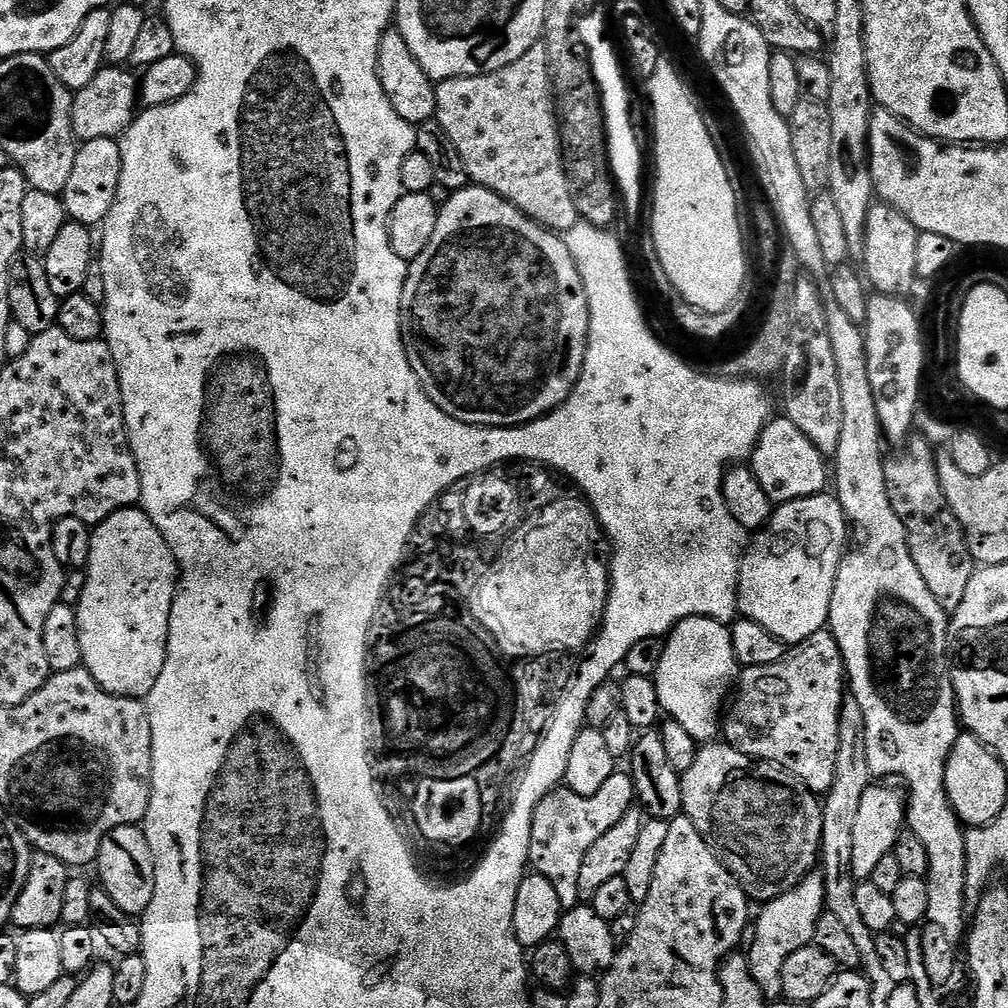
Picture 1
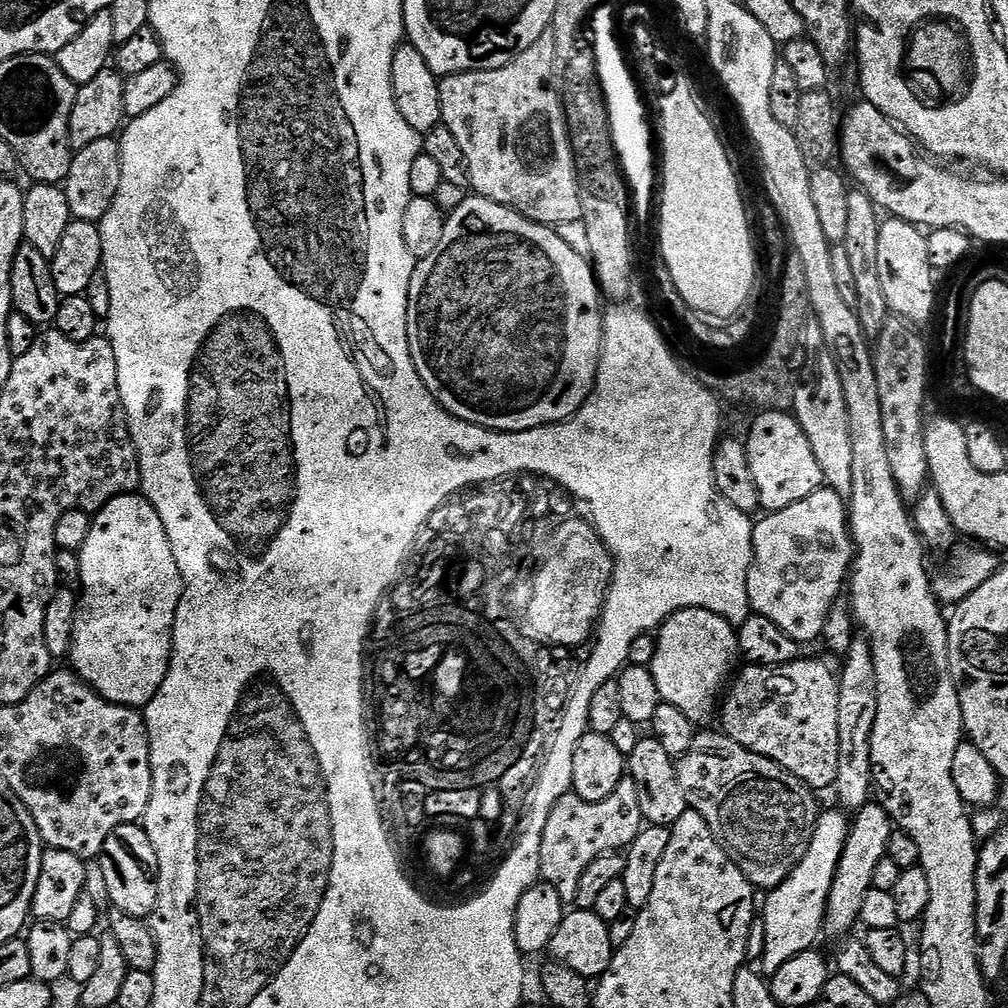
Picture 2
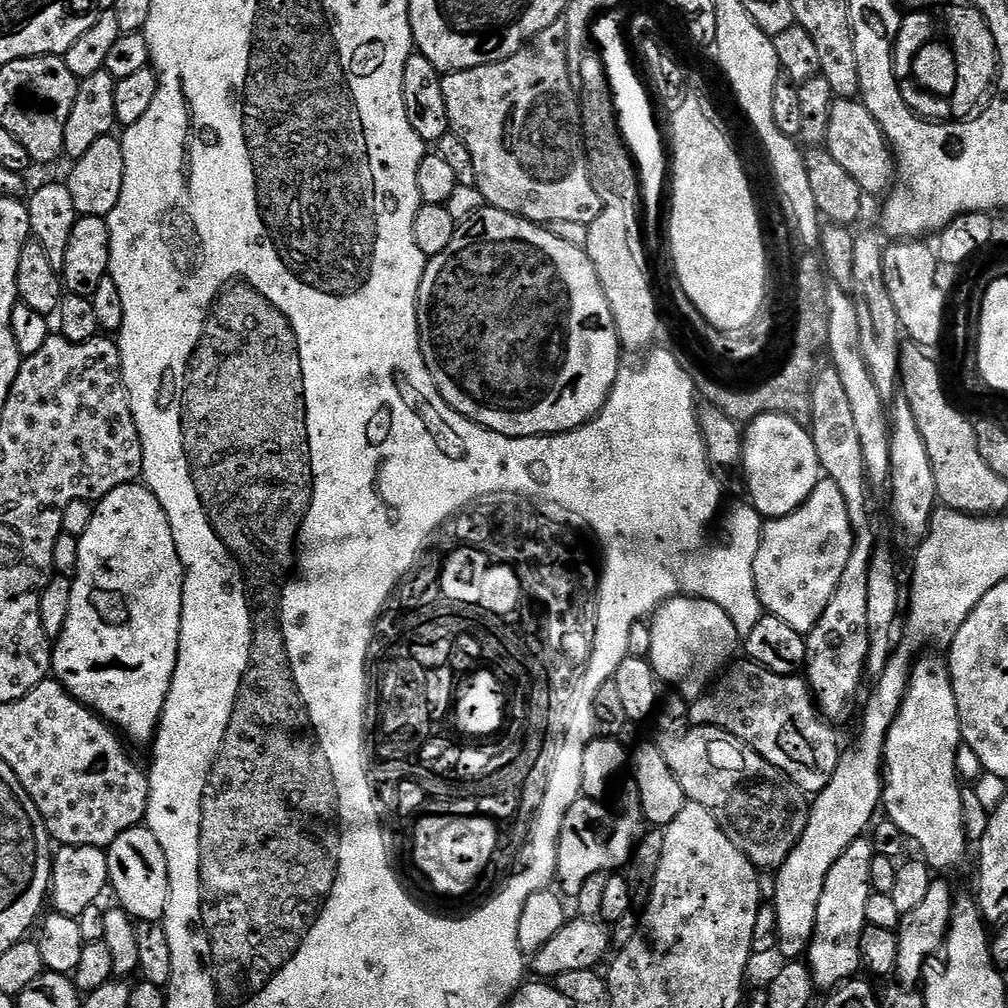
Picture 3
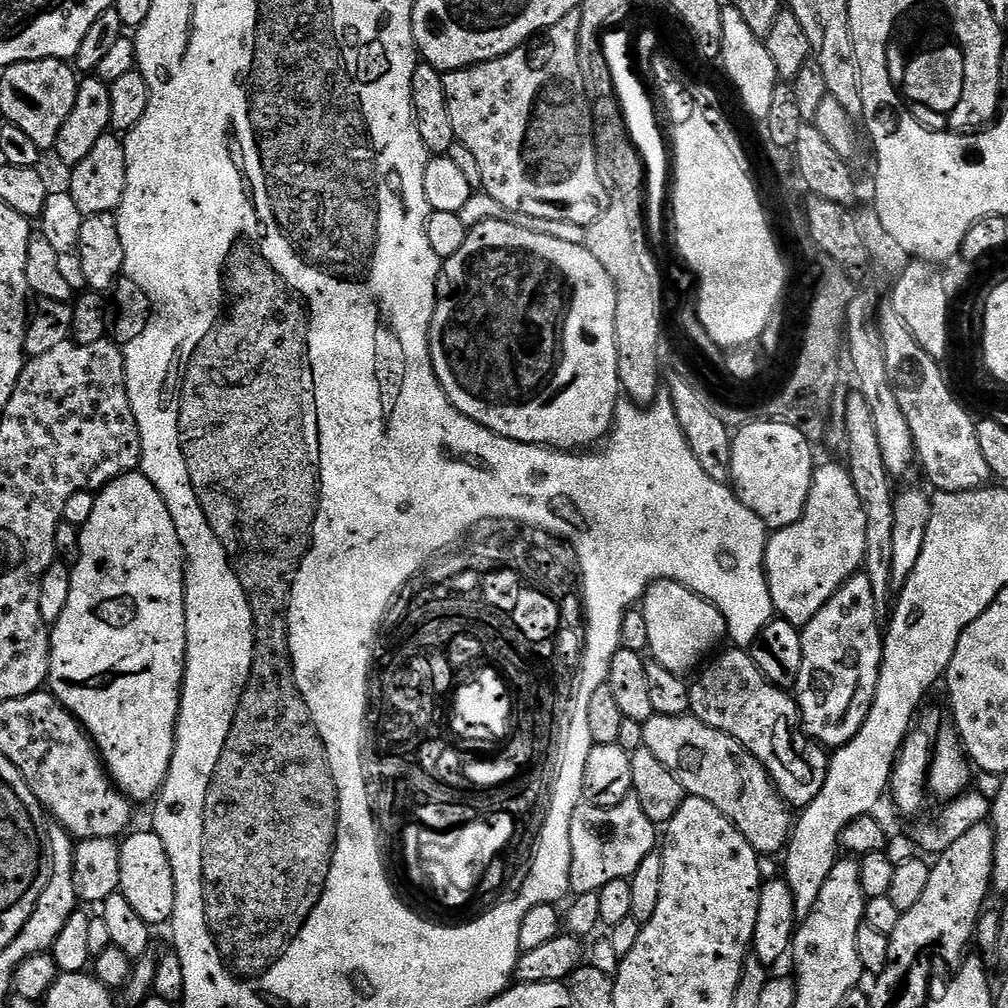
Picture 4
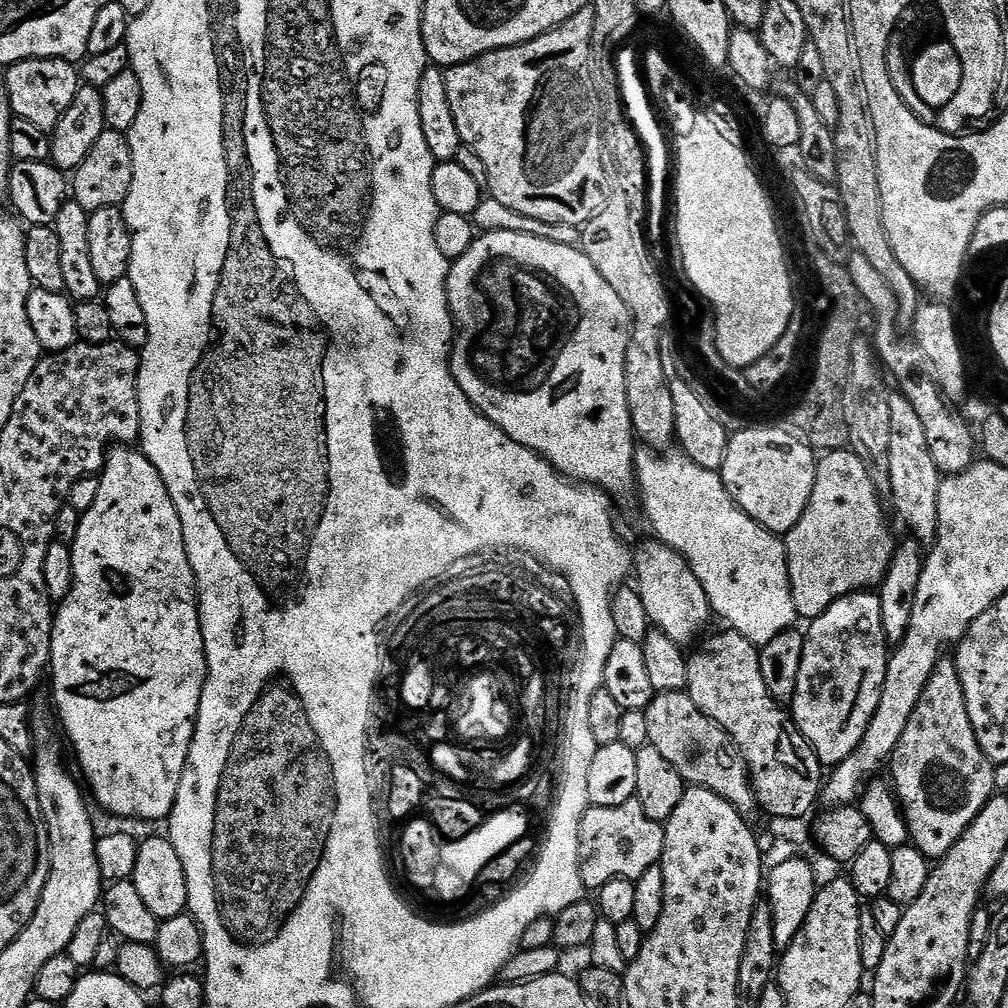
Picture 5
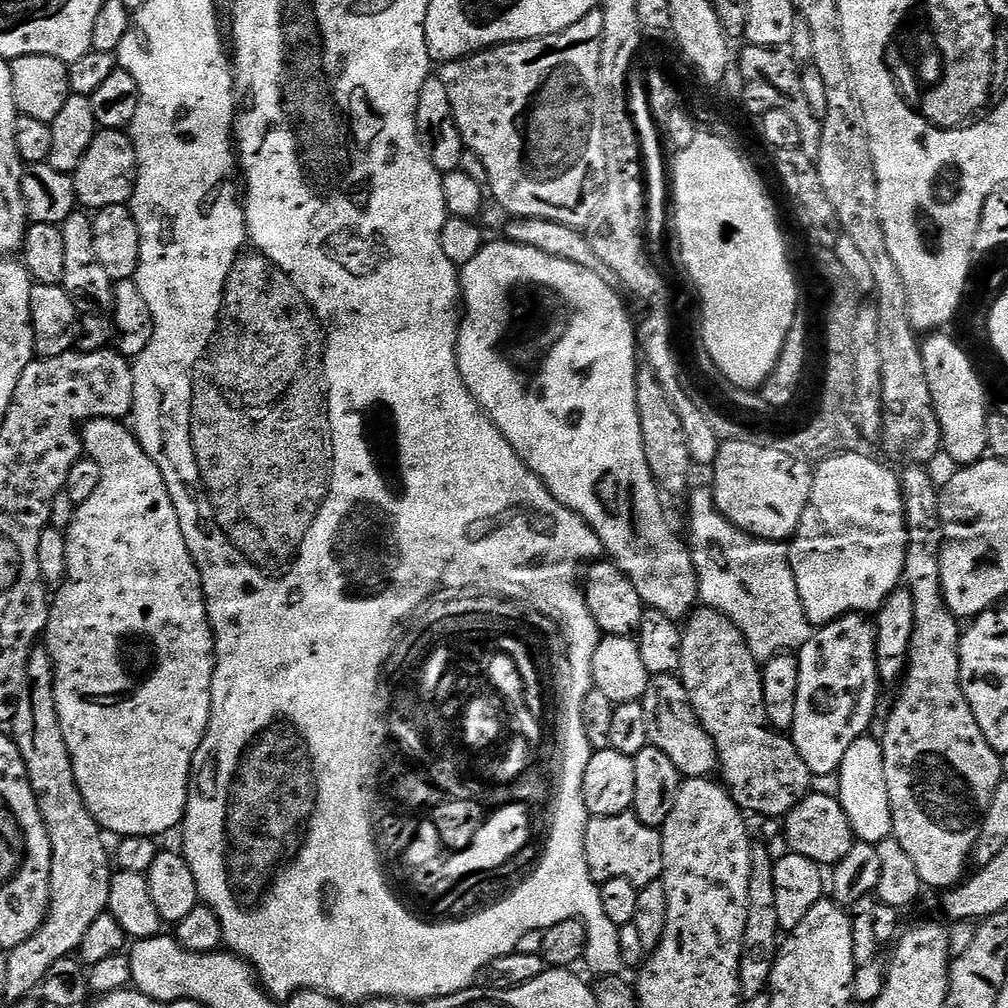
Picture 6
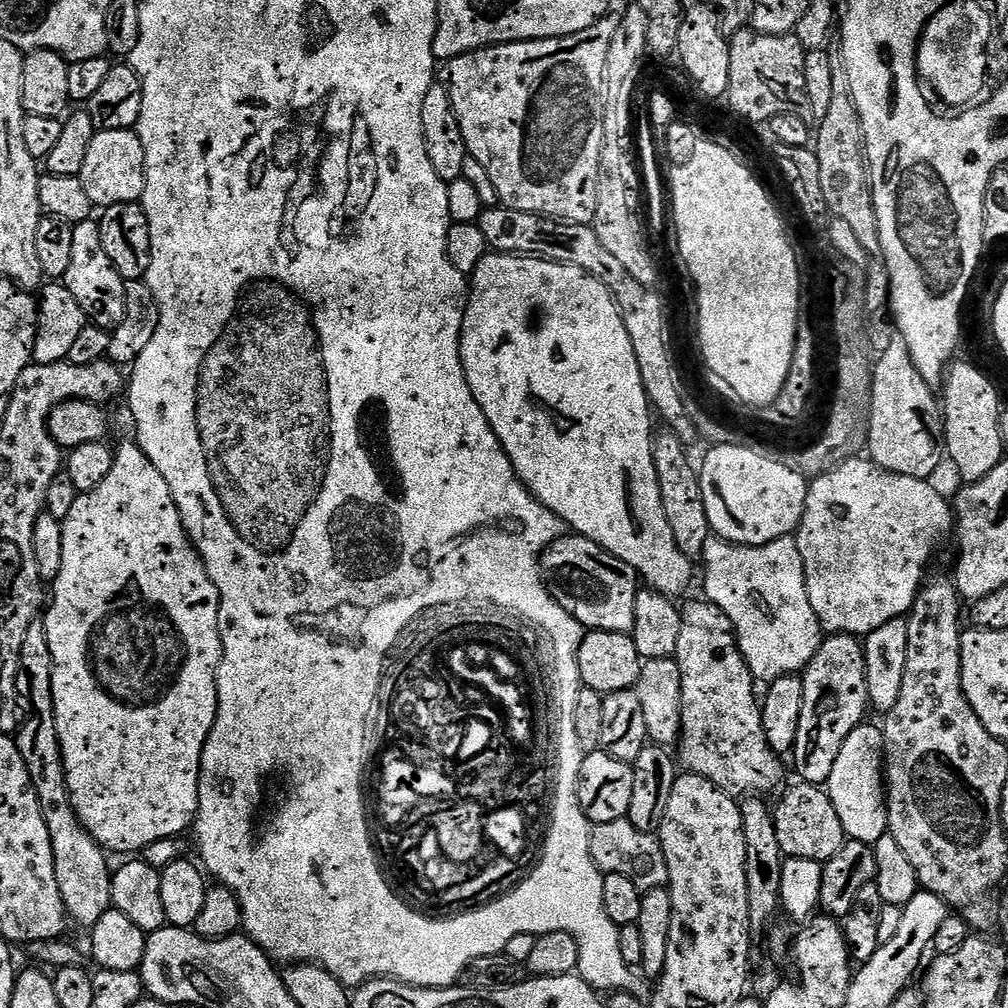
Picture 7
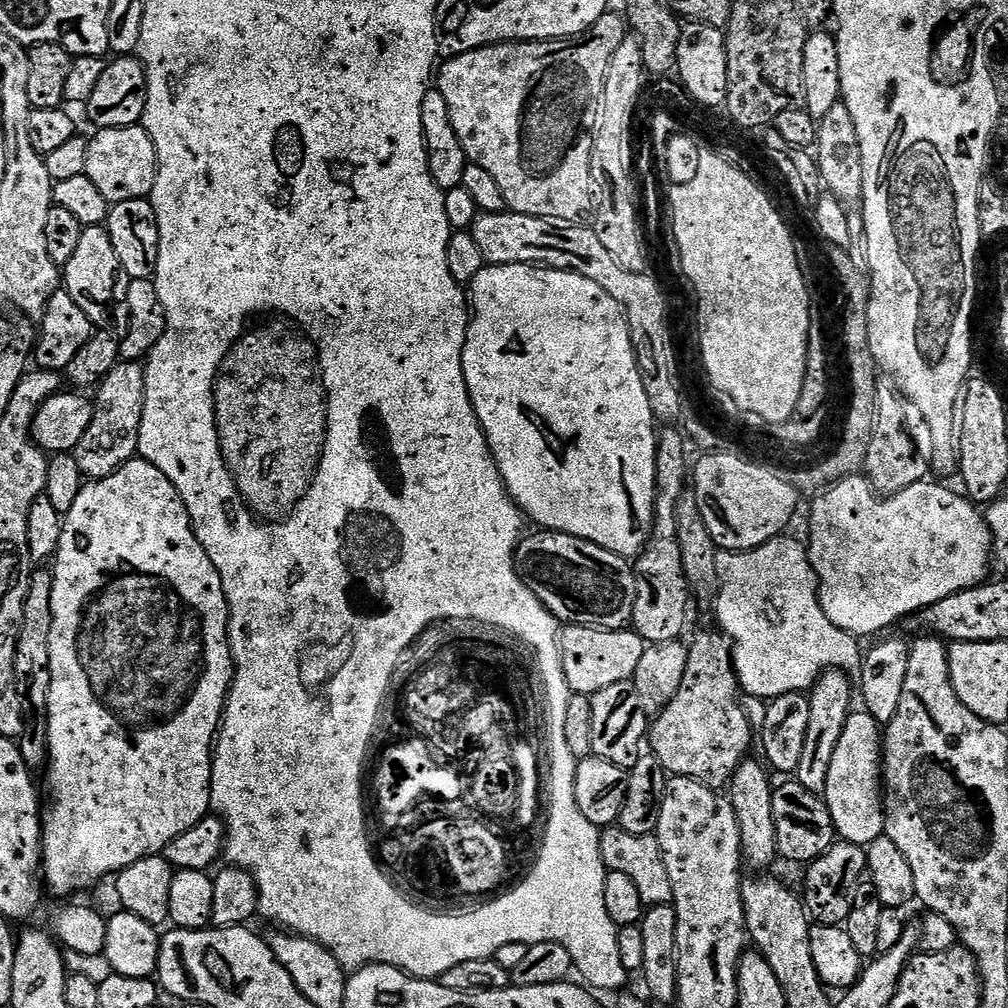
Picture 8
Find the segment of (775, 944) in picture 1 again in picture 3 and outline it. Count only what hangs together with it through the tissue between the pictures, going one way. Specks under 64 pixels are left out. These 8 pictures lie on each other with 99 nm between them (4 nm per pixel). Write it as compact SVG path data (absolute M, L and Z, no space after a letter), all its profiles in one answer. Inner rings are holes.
M908 644L901 648L899 645L893 651L886 662L886 670L882 670L875 681L876 689L869 694L868 701L867 696L863 701L856 745L841 755L830 782L821 792L815 793L808 810L806 830L802 830L802 838L796 843L794 850L790 850L786 862L782 862L775 873L774 909L777 916L778 952L785 956L785 961L799 961L807 953L814 934L814 922L818 918L818 898L822 898L822 886L826 886L826 874L830 874L830 866L834 866L834 862L842 858L850 842L861 839L869 831L873 823L872 815L881 807L884 747L890 734L890 726L898 716L908 689L913 660L912 648Z

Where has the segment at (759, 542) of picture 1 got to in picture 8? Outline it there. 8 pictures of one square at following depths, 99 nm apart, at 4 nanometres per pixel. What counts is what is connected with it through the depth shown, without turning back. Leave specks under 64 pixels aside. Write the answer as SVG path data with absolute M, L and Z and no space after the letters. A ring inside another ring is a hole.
M857 474L838 481L838 483L832 485L825 492L821 492L819 496L811 501L812 525L808 528L806 547L820 586L820 605L826 614L826 618L830 618L830 622L834 622L834 626L846 630L851 636L857 638L872 636L875 632L880 632L883 628L888 628L891 624L898 623L903 616L913 615L912 617L915 617L930 605L942 602L942 598L950 598L950 594L958 594L958 590L973 588L989 579L988 571L991 570L992 564L994 568L994 543L992 532L988 529L985 513L971 500L961 495L959 491L957 491L958 493L951 492L944 484L932 483L931 479L919 480L914 486L906 486L906 490L896 492L892 496L885 498L872 489L872 483L868 479Z

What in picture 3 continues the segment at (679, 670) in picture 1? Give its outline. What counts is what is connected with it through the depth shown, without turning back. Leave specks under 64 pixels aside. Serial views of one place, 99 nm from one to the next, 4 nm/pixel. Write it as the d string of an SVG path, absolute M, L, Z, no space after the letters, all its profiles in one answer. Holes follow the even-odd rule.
M675 596L668 600L652 613L650 623L652 633L647 659L656 672L656 679L663 683L665 680L669 689L679 692L689 702L708 691L742 644L730 614L714 602L694 596Z

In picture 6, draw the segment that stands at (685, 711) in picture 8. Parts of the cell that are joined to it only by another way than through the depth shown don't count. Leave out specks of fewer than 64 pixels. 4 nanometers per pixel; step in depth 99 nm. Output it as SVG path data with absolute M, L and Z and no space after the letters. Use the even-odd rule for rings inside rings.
M700 606L683 621L682 662L678 675L690 698L690 706L694 706L694 714L698 714L706 734L710 734L714 742L719 771L724 771L724 787L741 812L783 818L801 798L808 795L813 787L814 777L806 762L802 762L802 754L798 754L794 742L783 731L773 728L766 718L761 671L761 661L754 658L746 638L740 633L738 626L734 626L734 622L726 618L726 614Z

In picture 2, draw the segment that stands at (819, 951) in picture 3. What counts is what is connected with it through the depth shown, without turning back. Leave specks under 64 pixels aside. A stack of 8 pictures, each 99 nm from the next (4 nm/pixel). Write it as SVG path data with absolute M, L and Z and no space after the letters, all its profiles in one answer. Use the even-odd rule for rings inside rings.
M870 802L855 813L848 829L846 846L842 850L842 858L838 862L838 870L834 874L834 886L828 899L828 913L824 916L824 932L827 935L844 938L852 927L857 927L862 910L862 898L873 888L874 869L882 857L888 855L888 843L892 837L894 825L884 809L883 803Z

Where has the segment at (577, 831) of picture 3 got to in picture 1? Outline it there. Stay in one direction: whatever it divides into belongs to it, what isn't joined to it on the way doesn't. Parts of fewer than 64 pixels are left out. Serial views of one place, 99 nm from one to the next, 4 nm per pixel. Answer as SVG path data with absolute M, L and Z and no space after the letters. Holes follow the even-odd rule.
M618 770L602 785L598 794L583 796L574 794L574 790L567 786L561 786L536 804L530 830L528 862L535 875L550 878L550 886L554 886L554 891L558 893L561 909L575 908L581 903L578 870L582 870L582 858L586 858L586 850L590 850L590 846L594 846L602 834L618 826L624 815L633 811L635 800L636 787L631 775Z

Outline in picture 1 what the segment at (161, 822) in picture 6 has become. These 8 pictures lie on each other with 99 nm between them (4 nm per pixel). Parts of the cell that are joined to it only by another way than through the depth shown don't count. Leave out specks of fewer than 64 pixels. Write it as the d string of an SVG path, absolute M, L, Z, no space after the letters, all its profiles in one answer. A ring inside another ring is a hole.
M133 506L110 514L110 518L106 518L102 523L92 528L92 549L90 550L86 571L88 577L86 578L84 593L80 603L75 605L76 617L78 618L78 642L82 642L83 667L87 668L88 673L96 679L98 686L102 686L110 694L129 696L135 700L146 698L150 694L150 690L154 690L154 682L158 682L158 674L162 674L162 666L166 662L168 631L170 630L170 610L176 601L176 589L180 579L180 569L176 562L176 555L170 550L166 538L162 538L158 526L154 526L152 519L144 513L143 507Z

